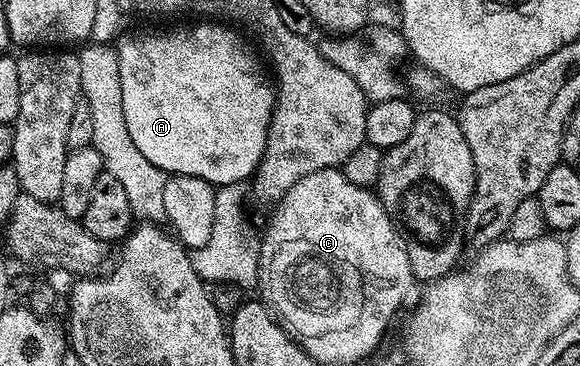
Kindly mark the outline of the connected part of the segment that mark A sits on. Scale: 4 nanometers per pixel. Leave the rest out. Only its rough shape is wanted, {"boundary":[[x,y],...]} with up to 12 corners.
{"boundary":[[232,25],[120,35],[151,164],[252,179],[275,86]]}

